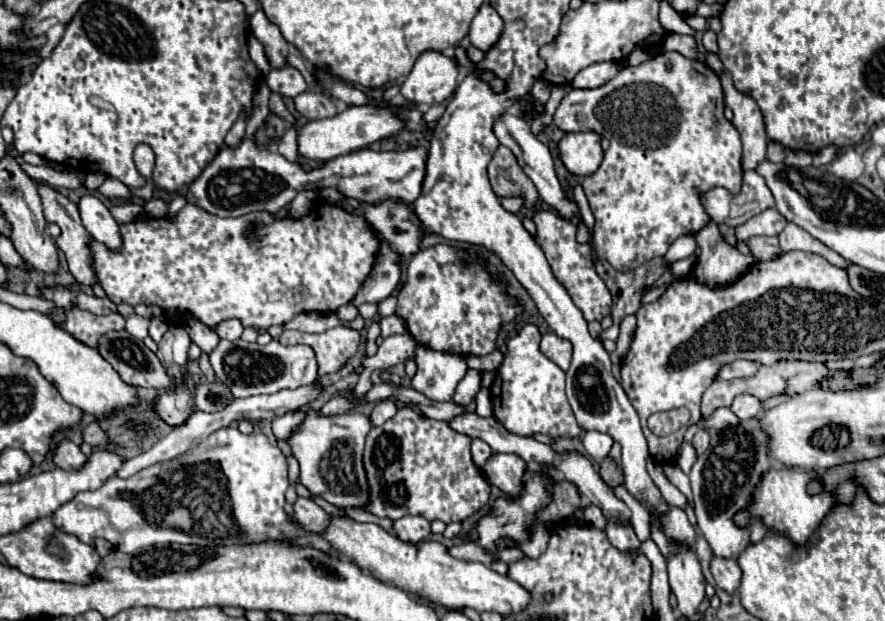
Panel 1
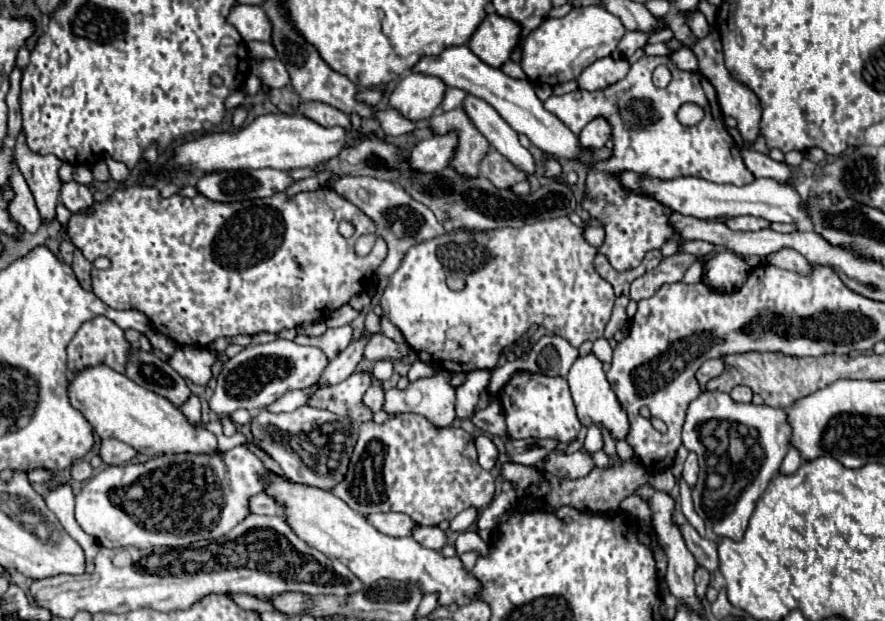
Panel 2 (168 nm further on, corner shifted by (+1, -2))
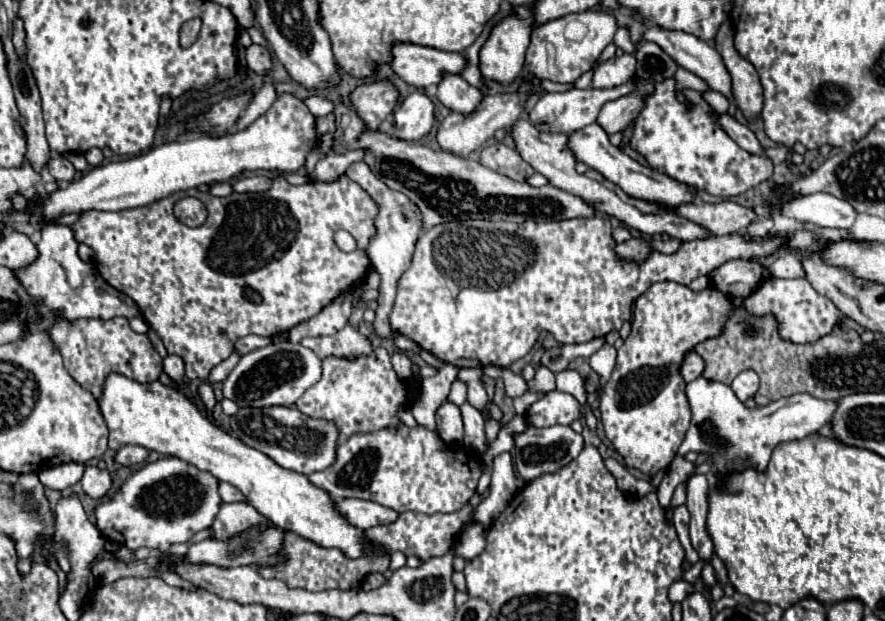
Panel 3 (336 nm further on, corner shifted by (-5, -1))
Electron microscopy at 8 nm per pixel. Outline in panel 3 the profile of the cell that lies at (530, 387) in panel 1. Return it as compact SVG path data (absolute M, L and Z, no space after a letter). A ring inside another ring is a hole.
M552 390L544 394L538 402L534 402L526 410L526 422L534 428L546 428L554 424L566 424L570 426L574 420L580 420L582 406L580 402L566 392Z

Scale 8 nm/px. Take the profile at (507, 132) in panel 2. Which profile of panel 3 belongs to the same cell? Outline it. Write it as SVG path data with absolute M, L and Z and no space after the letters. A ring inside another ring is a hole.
M444 76L442 84L438 84L436 96L446 108L460 114L472 114L484 98L482 92L462 80L462 76Z

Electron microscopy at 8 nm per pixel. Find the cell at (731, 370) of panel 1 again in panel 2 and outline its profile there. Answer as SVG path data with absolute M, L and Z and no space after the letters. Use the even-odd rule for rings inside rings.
M712 359L712 361L704 361L704 365L700 365L700 369L696 371L696 379L698 385L704 389L706 383L714 377L718 377L724 371L724 363L720 359Z

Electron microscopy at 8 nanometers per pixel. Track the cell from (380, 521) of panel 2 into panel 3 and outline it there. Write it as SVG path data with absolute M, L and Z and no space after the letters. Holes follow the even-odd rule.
M340 500L338 508L342 508L342 516L346 516L346 520L350 520L356 528L392 524L400 516L396 510L368 500Z

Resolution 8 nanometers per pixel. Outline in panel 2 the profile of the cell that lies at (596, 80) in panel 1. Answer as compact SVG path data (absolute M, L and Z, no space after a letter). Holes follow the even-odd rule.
M604 57L592 63L588 69L584 69L584 73L578 77L578 87L586 91L606 89L608 85L624 79L628 69L630 69L630 63L626 59Z

